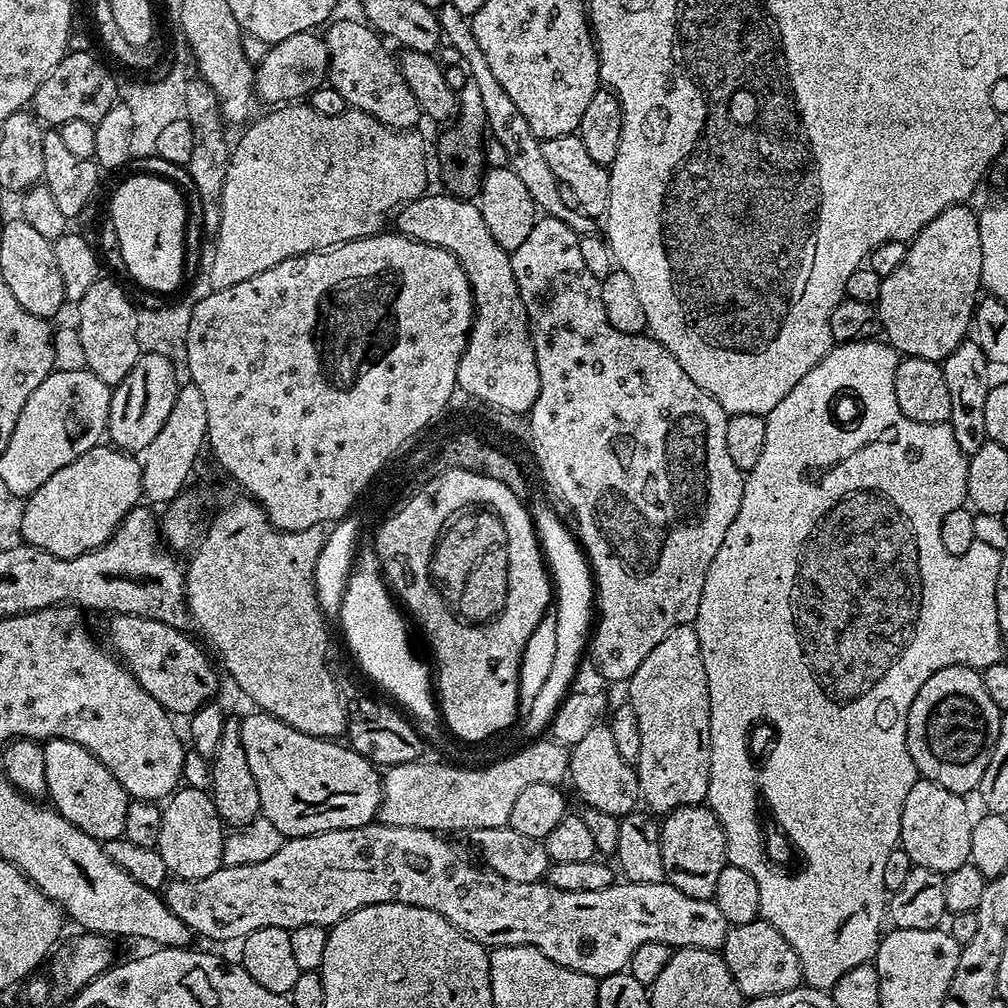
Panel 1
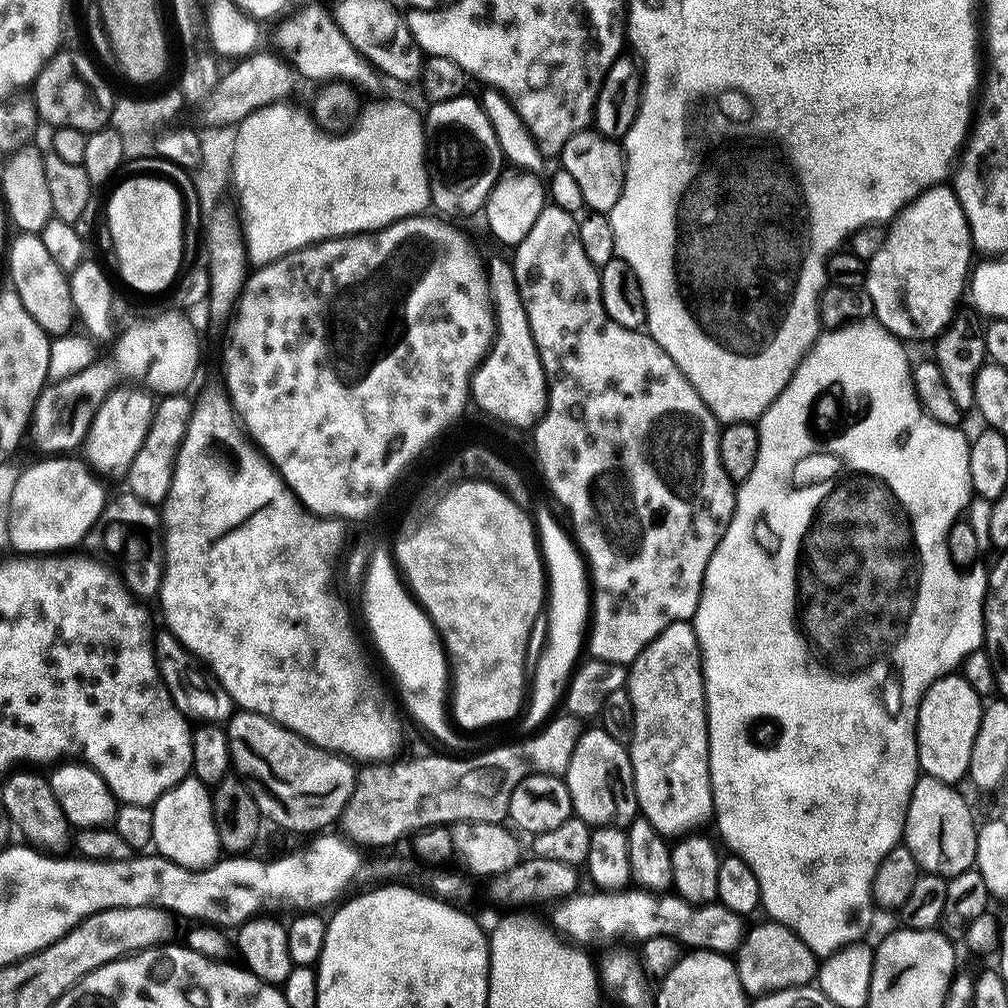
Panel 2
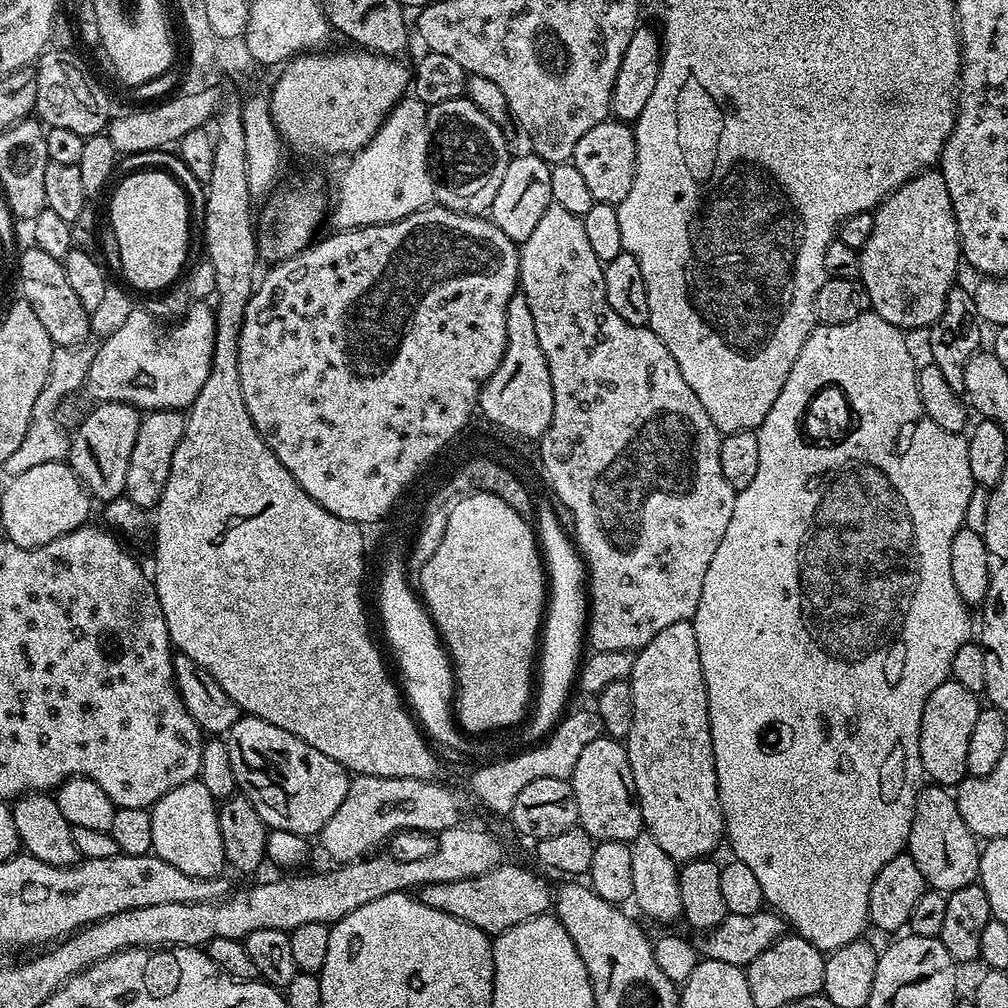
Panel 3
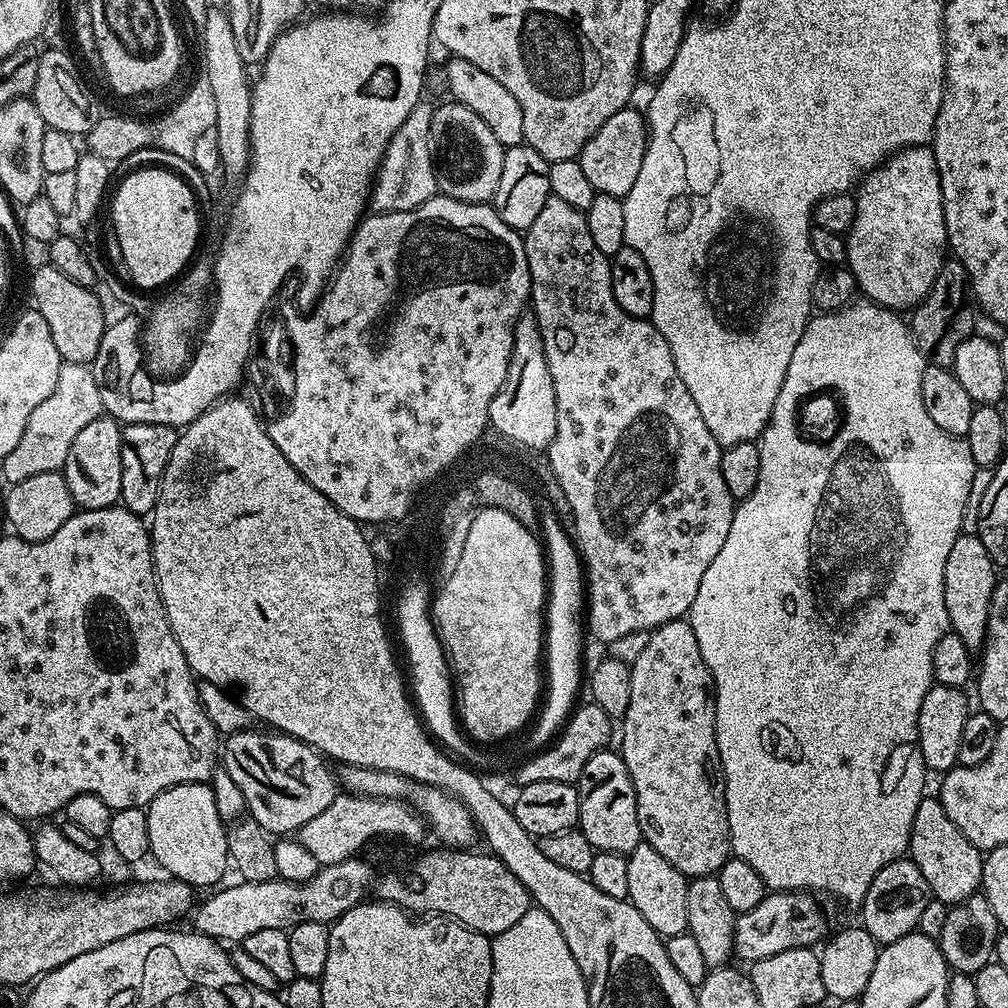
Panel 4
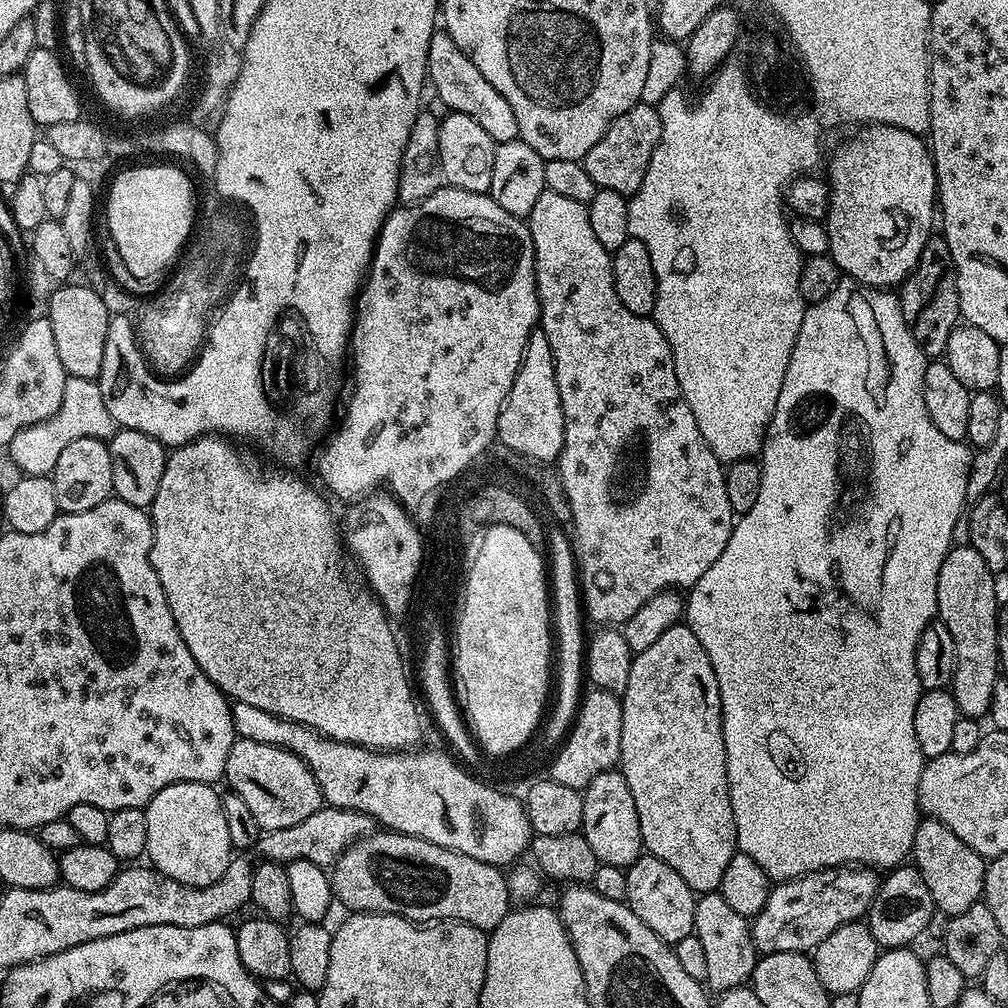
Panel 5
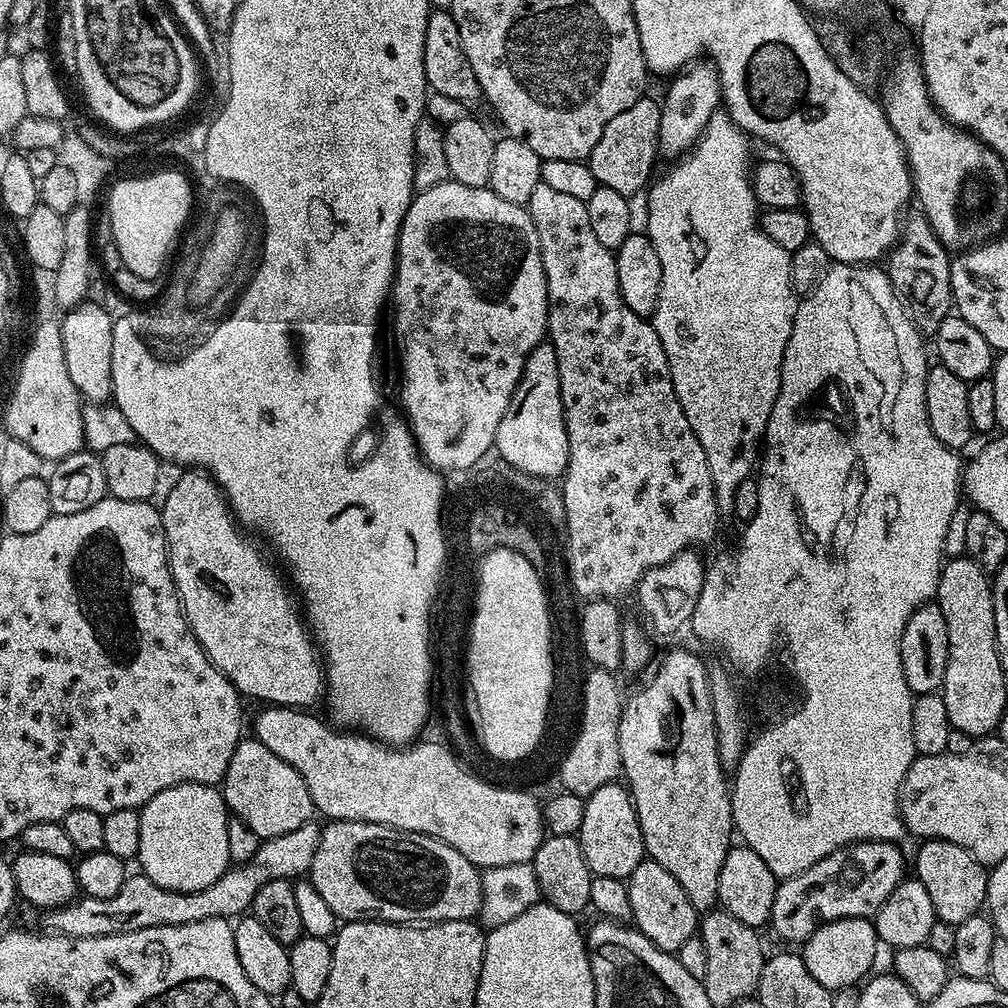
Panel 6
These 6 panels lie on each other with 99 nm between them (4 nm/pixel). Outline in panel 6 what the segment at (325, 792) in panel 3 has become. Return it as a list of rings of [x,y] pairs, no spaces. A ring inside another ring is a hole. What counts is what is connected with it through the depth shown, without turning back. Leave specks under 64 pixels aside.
[[[255,738],[241,739],[240,745],[234,750],[234,758],[230,758],[230,766],[222,781],[222,795],[229,813],[235,819],[246,822],[246,826],[250,826],[250,830],[254,830],[261,841],[278,838],[278,834],[290,834],[290,830],[298,830],[298,826],[309,823],[314,816],[310,790],[306,790],[306,782],[302,782],[298,770],[294,770],[294,766],[286,766],[282,758],[270,754],[270,750],[266,750],[266,746]]]

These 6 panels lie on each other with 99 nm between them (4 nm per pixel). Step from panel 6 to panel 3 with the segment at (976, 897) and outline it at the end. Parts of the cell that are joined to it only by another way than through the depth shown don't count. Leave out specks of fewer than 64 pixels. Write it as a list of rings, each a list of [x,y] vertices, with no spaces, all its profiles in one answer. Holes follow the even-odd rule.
[[[928,786],[916,797],[916,809],[906,841],[906,852],[914,858],[914,866],[922,870],[922,878],[929,889],[949,893],[962,886],[977,883],[980,875],[978,838],[962,822],[955,795],[944,786]]]

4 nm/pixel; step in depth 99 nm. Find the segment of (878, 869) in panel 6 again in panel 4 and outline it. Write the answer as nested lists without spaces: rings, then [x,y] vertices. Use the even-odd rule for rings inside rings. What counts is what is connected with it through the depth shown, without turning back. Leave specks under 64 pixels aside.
[[[769,891],[764,900],[754,906],[754,910],[746,910],[737,915],[733,953],[737,957],[741,956],[745,962],[751,962],[782,954],[782,950],[807,948],[815,945],[815,940],[823,941],[829,929],[824,921],[824,912],[816,905],[816,900],[817,897],[807,891]]]

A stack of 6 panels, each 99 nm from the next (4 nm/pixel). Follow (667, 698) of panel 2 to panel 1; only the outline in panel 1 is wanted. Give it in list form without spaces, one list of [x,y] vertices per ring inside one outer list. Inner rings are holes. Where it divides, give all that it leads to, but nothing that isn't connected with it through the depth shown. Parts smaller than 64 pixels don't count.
[[[683,624],[670,630],[670,634],[666,634],[666,638],[662,638],[662,642],[658,642],[658,646],[650,650],[650,654],[646,654],[646,662],[638,666],[632,679],[627,681],[626,688],[627,703],[632,704],[634,714],[638,714],[638,731],[642,734],[642,754],[638,754],[634,767],[636,777],[640,780],[643,803],[648,803],[647,807],[656,814],[667,814],[691,804],[703,805],[708,799],[712,761],[710,690],[695,627],[692,624]]]

